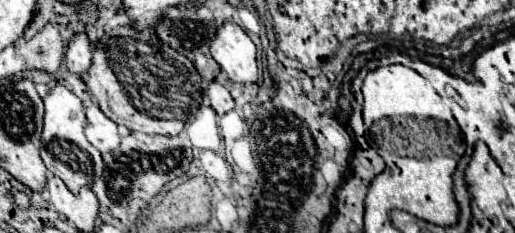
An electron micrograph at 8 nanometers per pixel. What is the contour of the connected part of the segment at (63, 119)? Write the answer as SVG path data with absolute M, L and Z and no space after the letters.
M57 84L51 94L43 100L45 102L45 126L43 126L43 162L47 170L55 176L59 176L65 186L77 194L83 186L89 186L95 178L95 172L103 170L103 158L93 144L87 142L85 138L85 110L81 100L67 90L65 86Z

